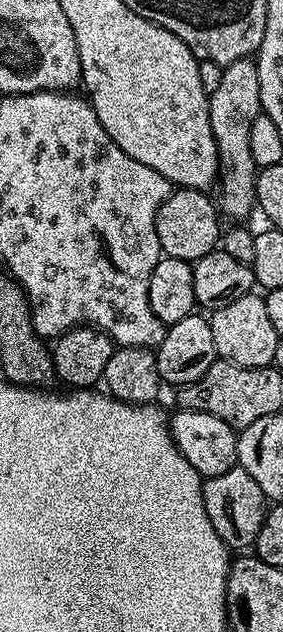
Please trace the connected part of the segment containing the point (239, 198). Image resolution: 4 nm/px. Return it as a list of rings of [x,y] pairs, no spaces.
[[[251,58],[239,59],[224,68],[222,82],[208,97],[208,108],[210,109],[210,129],[214,133],[220,158],[218,211],[225,220],[244,221],[244,218],[256,207],[258,168],[254,157],[250,157],[250,125],[254,125],[254,117],[262,114],[258,69]]]

